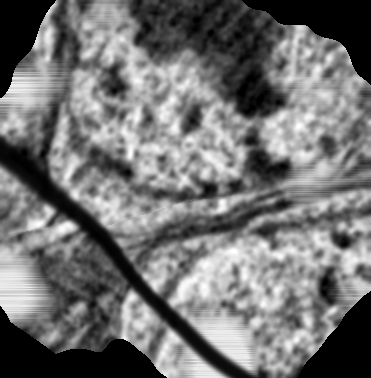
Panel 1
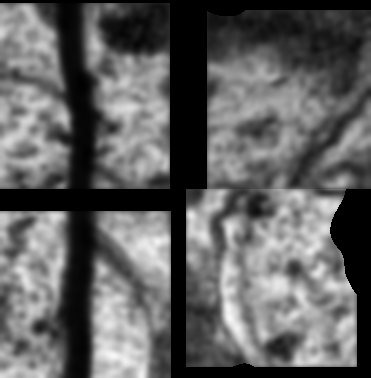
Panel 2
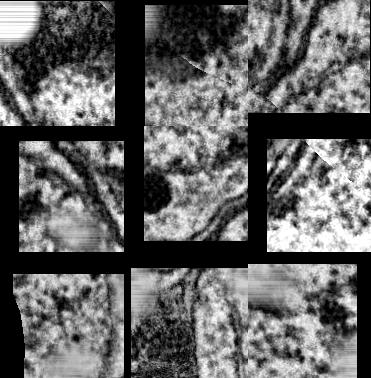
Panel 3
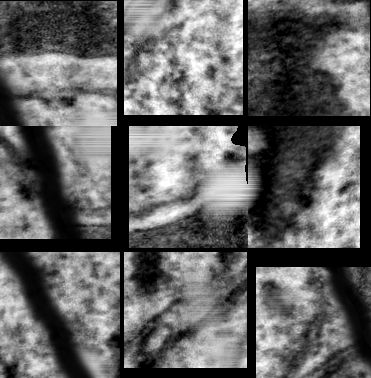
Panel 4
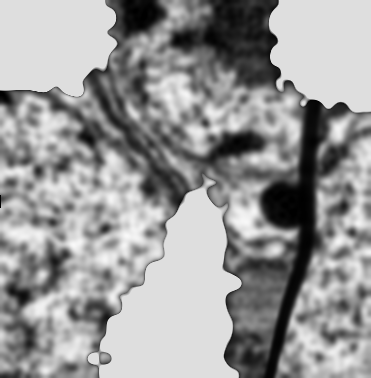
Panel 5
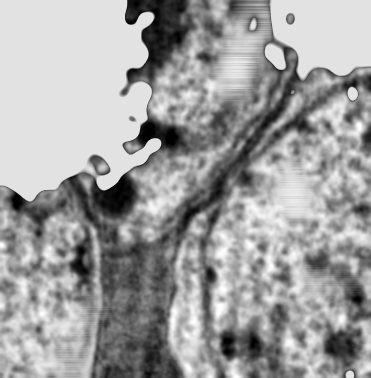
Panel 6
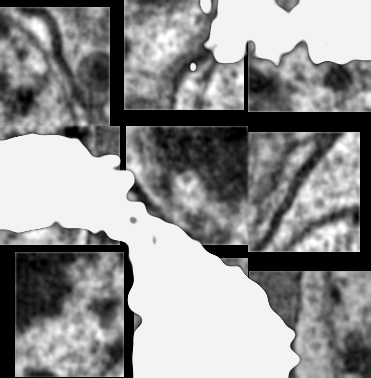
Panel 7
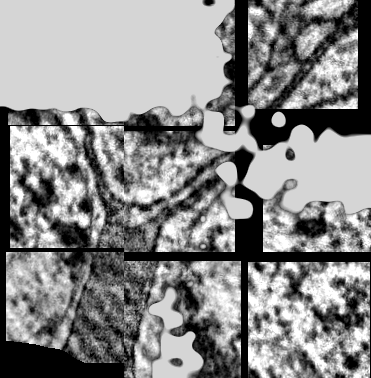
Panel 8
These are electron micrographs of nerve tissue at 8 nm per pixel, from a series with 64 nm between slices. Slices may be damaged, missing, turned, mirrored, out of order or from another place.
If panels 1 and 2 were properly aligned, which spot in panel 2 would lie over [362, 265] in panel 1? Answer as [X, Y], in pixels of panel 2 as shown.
[34, 146]

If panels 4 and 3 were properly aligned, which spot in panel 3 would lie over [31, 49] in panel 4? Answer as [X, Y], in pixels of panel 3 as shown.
[189, 362]

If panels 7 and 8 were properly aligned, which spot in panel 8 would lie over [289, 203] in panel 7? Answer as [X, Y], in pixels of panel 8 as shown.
[305, 75]

